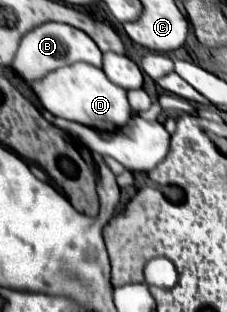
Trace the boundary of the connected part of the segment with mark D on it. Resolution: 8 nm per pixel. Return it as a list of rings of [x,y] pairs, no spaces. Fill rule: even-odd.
[[[76,62],[48,72],[44,78],[32,82],[32,90],[50,114],[90,126],[98,132],[116,132],[132,118],[132,108],[128,104],[126,90],[114,86],[100,68],[90,66],[86,62]]]

